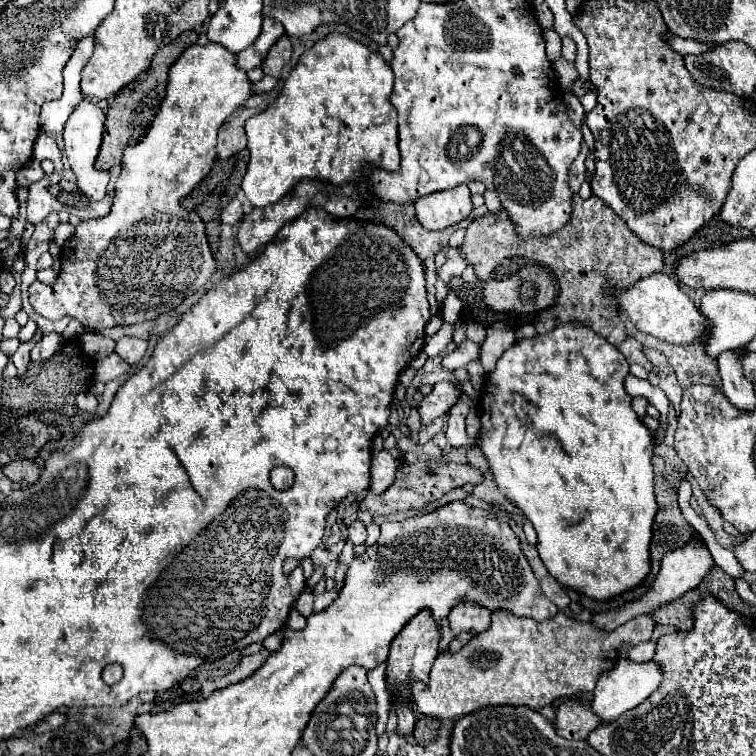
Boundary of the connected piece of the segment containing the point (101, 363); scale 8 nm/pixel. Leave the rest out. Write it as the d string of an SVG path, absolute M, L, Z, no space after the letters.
M114 352L114 354L110 354L110 356L96 362L96 380L106 384L106 382L122 376L128 370L130 370L130 366Z

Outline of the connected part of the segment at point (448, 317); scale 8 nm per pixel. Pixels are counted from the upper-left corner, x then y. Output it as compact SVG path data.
M448 292L446 300L444 300L444 322L448 324L454 324L458 320L458 314L460 314L460 308L462 308L462 302L460 298L456 296L456 292Z

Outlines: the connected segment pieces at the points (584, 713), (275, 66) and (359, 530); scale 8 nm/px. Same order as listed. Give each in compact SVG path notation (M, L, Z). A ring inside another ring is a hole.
M566 700L558 706L556 726L564 738L586 738L600 724L600 716L592 712L590 704L578 700Z
M282 36L282 38L272 46L272 50L268 52L266 60L262 62L264 74L270 74L270 76L280 78L282 68L284 68L284 64L290 60L290 56L292 56L292 42L290 42L288 36Z
M354 520L348 528L348 538L354 542L354 544L364 544L366 540L366 526L362 524L362 520Z

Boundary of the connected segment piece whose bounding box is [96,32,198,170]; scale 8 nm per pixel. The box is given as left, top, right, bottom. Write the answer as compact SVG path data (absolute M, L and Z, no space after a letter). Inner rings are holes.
M184 32L180 34L176 40L172 40L172 44L160 48L160 52L156 52L156 56L152 58L152 64L148 68L148 72L140 74L136 80L132 80L132 84L126 84L124 90L116 92L116 96L110 98L110 106L106 110L106 122L104 122L104 138L102 138L102 146L100 152L96 156L96 168L100 170L110 170L110 166L116 166L122 162L122 152L126 146L136 144L140 140L142 134L146 134L152 118L156 116L164 96L166 96L166 80L168 80L168 70L170 66L176 62L176 58L192 44L198 42L198 34L196 32Z

